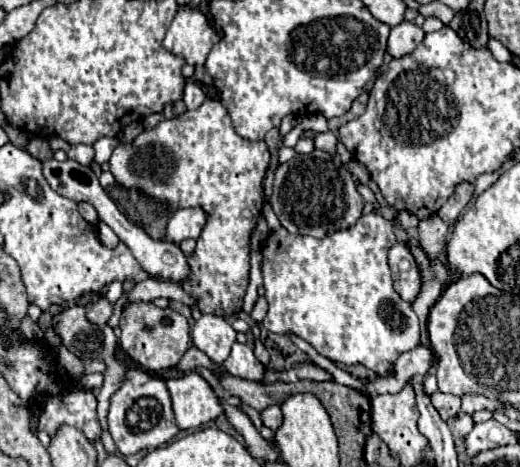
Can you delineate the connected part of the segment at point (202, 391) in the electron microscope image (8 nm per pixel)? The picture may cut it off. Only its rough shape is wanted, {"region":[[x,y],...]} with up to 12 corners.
{"region":[[198,372],[166,380],[180,430],[224,412]]}

